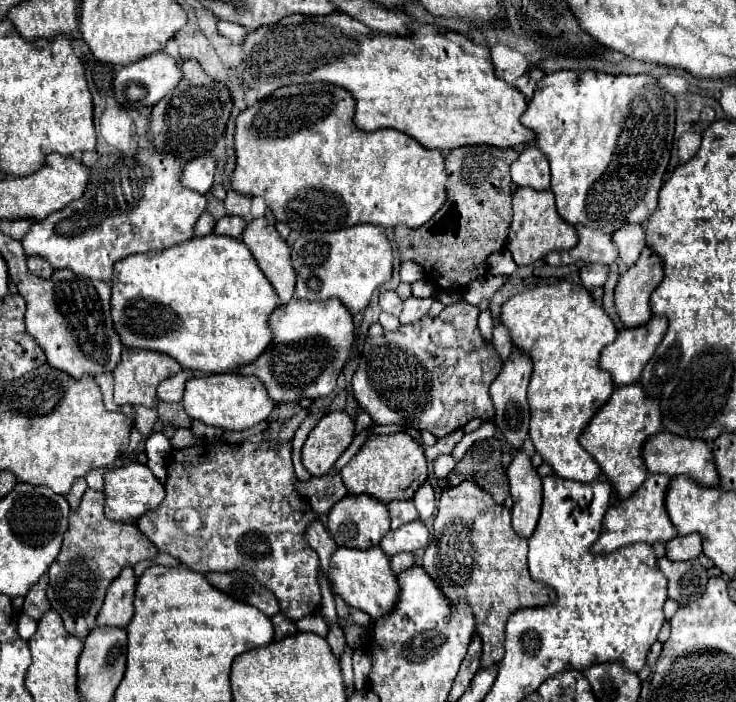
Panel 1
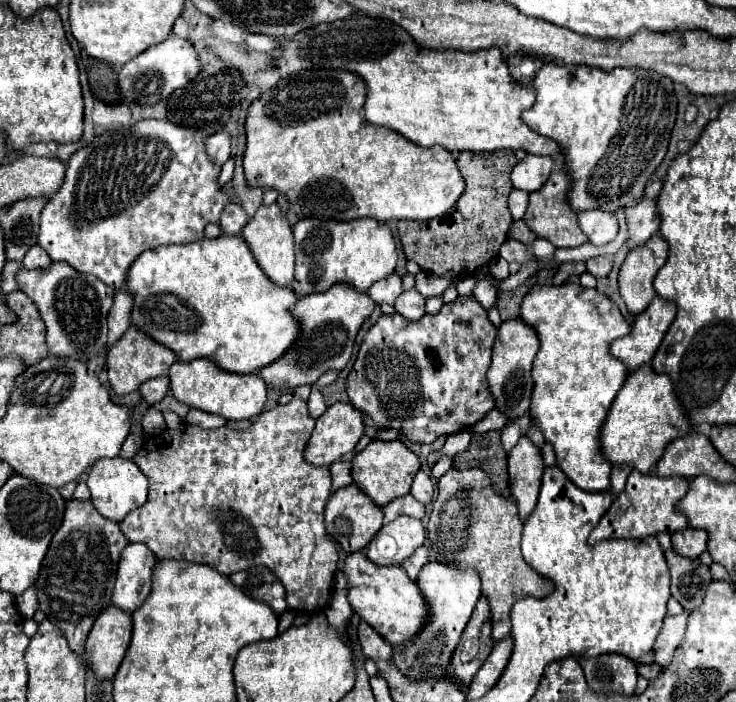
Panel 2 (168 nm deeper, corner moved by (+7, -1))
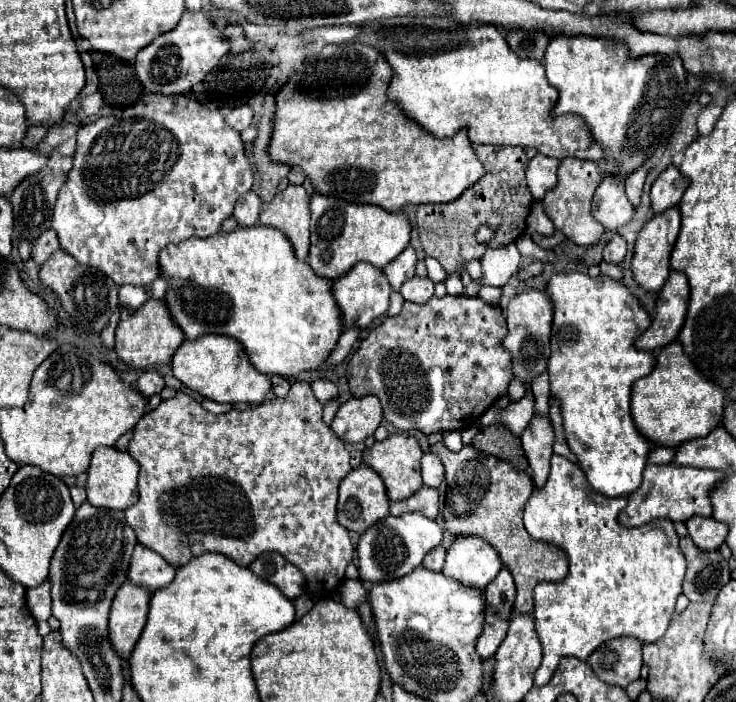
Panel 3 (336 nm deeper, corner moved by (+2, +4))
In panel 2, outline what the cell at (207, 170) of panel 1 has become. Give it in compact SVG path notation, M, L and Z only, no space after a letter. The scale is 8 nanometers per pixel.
M220 129L214 135L210 135L206 145L208 145L208 155L214 161L218 161L218 165L224 165L228 161L228 157L230 157L230 133L226 129Z

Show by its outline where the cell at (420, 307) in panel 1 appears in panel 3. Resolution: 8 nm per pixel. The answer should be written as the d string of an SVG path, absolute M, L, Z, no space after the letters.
M413 276L411 280L407 280L403 284L401 296L409 302L415 302L415 304L427 304L429 298L433 296L433 290L435 290L435 284L429 278Z

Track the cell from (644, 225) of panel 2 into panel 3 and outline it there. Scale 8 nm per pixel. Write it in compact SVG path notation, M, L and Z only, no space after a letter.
M669 166L651 186L651 210L653 214L661 214L675 204L679 204L683 192L687 188L687 178L679 174L675 166Z

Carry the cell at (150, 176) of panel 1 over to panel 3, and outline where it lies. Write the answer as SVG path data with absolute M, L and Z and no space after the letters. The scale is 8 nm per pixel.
M149 92L137 104L125 108L121 114L99 118L93 124L87 124L77 132L77 152L73 156L73 168L67 176L67 182L59 190L59 198L57 198L57 204L55 204L55 210L53 210L51 228L57 232L59 244L65 252L69 252L79 264L105 272L117 286L123 286L123 284L145 286L145 284L153 282L155 278L159 278L157 256L159 256L161 248L171 244L171 240L173 240L173 244L179 244L179 240L185 240L185 238L191 238L191 236L213 236L213 234L217 234L221 222L233 214L237 198L241 194L249 192L251 186L253 186L253 168L251 168L251 164L245 156L245 148L241 144L239 132L231 130L225 124L223 116L219 114L217 108L209 108L201 102L201 98L197 100L193 96L195 94L189 94L189 92L171 94L171 96Z

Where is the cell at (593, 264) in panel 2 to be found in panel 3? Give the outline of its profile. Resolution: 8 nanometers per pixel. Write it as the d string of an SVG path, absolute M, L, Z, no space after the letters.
M613 236L609 244L603 248L603 260L609 264L621 264L627 252L627 244L621 236Z

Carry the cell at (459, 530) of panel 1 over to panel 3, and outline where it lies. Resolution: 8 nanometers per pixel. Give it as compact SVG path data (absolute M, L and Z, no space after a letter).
M445 444L431 446L437 456L441 456L441 462L445 466L445 482L447 482L447 498L443 508L443 526L447 532L457 532L457 536L479 536L487 544L491 544L499 556L503 566L511 572L517 588L517 602L513 604L513 614L529 614L533 610L533 588L539 582L561 582L567 576L567 558L563 552L559 552L555 546L549 546L545 542L537 542L527 536L527 530L523 528L523 508L533 494L533 482L525 472L515 472L507 462L501 462L495 456L483 454L475 450L473 446L463 446L461 452L449 452Z

